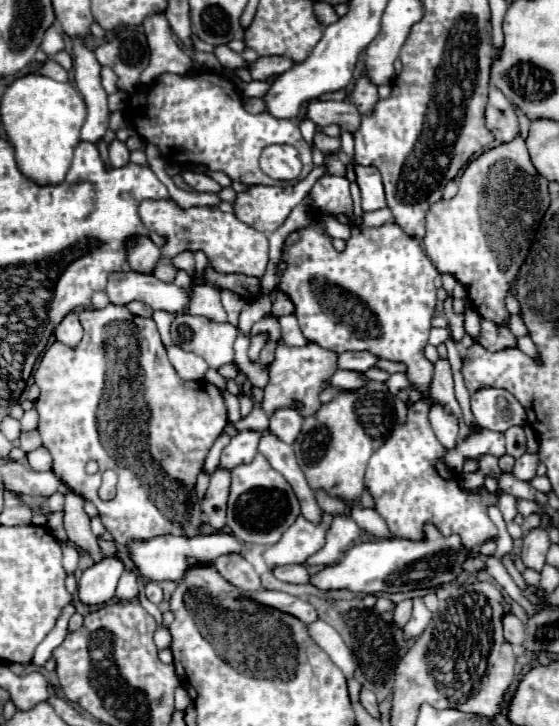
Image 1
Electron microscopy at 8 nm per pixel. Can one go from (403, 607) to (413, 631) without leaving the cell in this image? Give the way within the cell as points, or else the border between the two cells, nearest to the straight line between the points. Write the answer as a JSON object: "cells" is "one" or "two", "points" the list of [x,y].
{"cells":"two","points":[[403,628],[404,625],[406,625],[406,623],[408,623],[408,621],[411,619],[413,611],[413,600]]}

